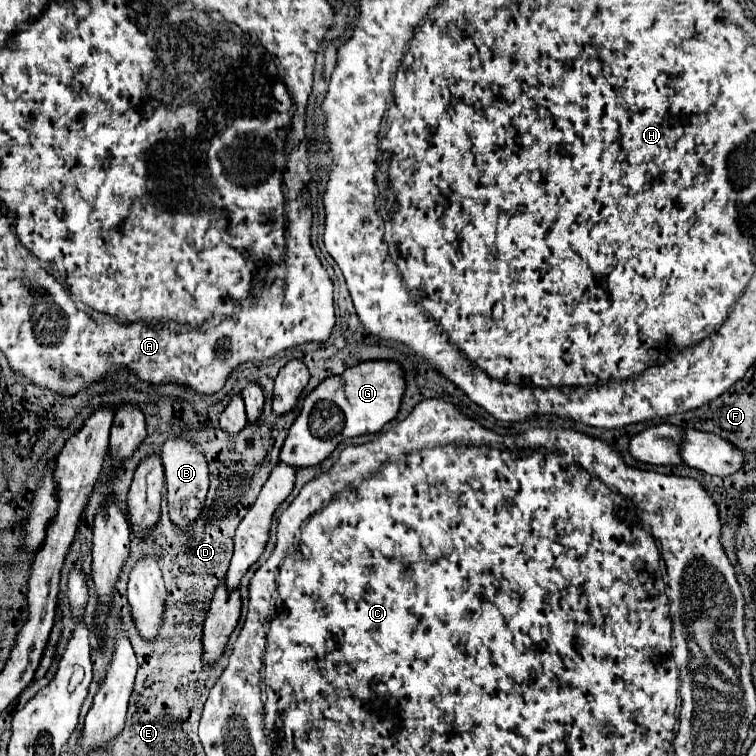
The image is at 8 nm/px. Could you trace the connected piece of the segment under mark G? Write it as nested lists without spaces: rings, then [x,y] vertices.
[[[369,360],[347,368],[339,376],[325,378],[311,394],[305,396],[303,410],[289,428],[289,436],[281,448],[281,462],[293,468],[309,468],[321,464],[345,438],[379,432],[391,422],[405,392],[405,370],[393,360]]]

